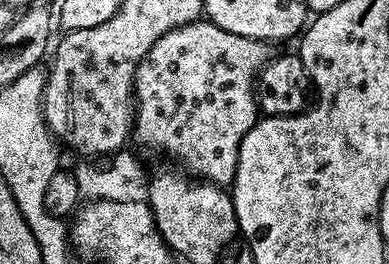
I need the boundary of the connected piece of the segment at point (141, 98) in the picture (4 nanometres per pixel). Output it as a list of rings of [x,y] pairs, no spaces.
[[[197,21],[187,23],[178,29],[170,29],[170,33],[164,33],[150,45],[150,53],[142,57],[138,69],[134,73],[132,82],[132,94],[134,96],[134,139],[137,139],[144,147],[149,147],[152,151],[161,151],[164,155],[169,155],[172,159],[177,159],[179,166],[185,172],[199,177],[201,180],[214,183],[217,185],[231,184],[232,179],[236,176],[238,169],[238,153],[242,145],[242,137],[250,133],[250,129],[255,125],[258,118],[258,108],[256,105],[256,77],[268,60],[273,58],[274,51],[271,46],[254,37],[238,37],[238,33],[226,33],[226,29],[218,29],[218,25],[207,21]]]

